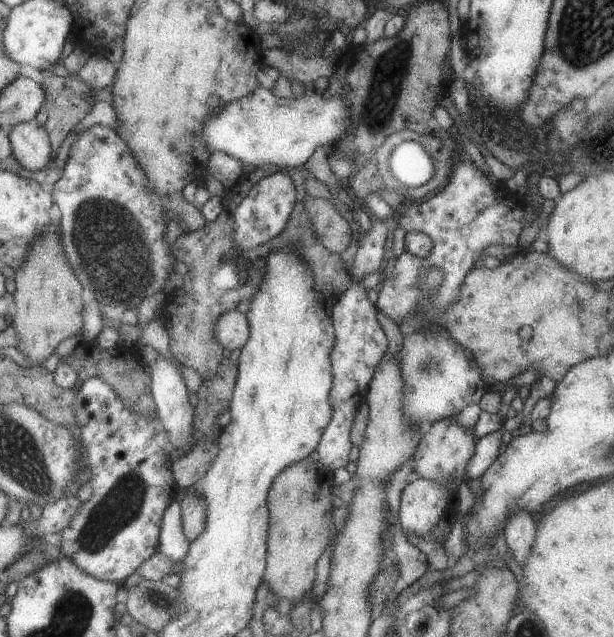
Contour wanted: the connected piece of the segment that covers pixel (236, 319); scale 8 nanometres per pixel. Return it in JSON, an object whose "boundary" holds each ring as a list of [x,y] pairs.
{"boundary":[[[232,310],[225,312],[218,319],[216,335],[218,335],[220,343],[231,352],[243,351],[252,339],[252,333],[251,321],[247,313]]]}

